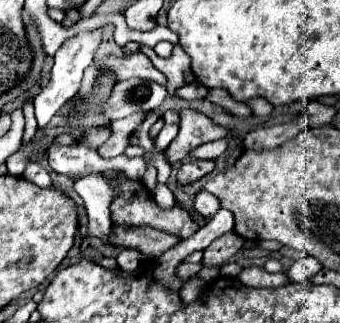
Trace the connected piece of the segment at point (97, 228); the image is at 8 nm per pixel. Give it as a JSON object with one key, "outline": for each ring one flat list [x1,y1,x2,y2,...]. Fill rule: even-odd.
{"outline":[[88,175,74,181,74,191,84,199,88,211,88,236,81,243,81,253,89,246,91,237,98,237,102,243,108,243,112,229,108,207,114,197,114,183,104,179,104,175]]}

